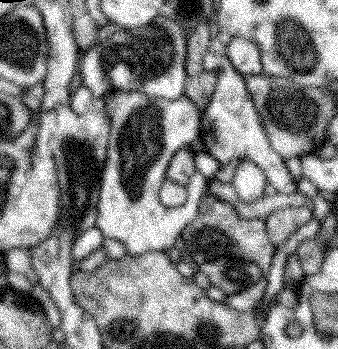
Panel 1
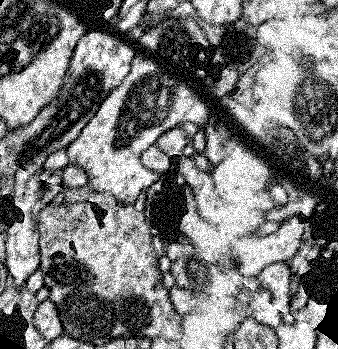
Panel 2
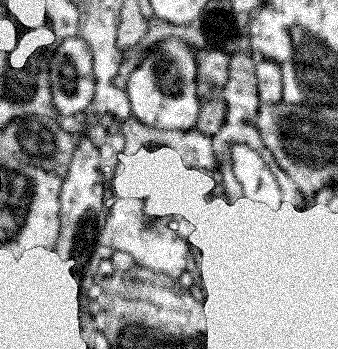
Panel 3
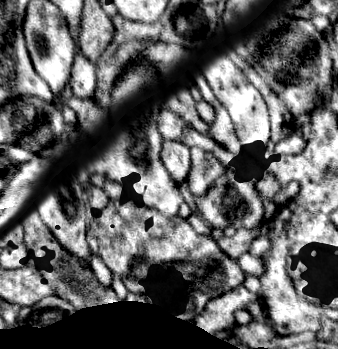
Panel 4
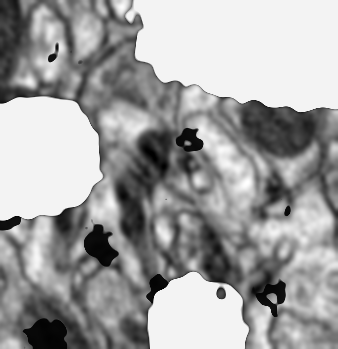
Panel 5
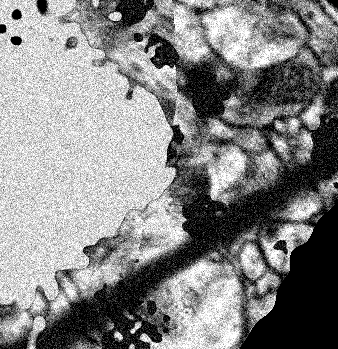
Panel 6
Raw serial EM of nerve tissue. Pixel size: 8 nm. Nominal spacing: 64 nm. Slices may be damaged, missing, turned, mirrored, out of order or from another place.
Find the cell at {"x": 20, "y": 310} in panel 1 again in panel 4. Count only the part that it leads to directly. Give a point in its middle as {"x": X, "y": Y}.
{"x": 22, "y": 286}

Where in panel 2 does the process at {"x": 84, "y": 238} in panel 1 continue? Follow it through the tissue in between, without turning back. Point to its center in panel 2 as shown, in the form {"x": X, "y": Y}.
{"x": 59, "y": 160}

